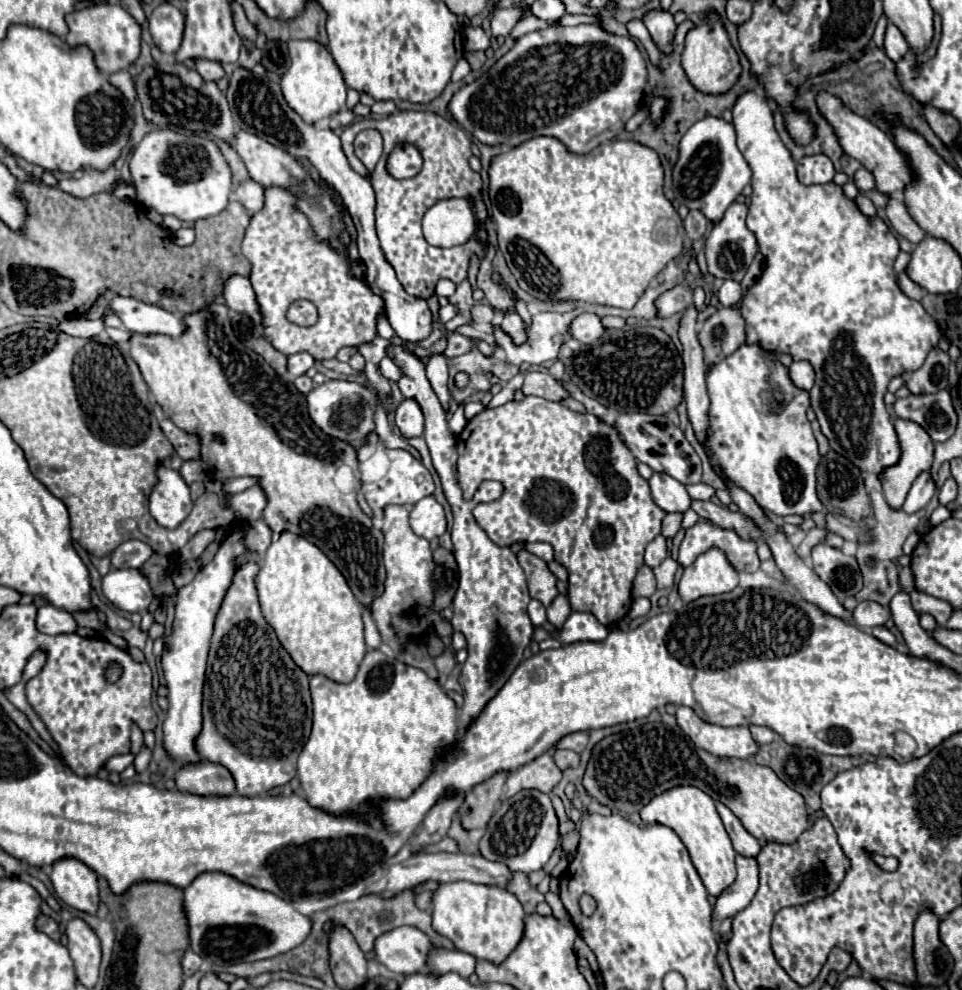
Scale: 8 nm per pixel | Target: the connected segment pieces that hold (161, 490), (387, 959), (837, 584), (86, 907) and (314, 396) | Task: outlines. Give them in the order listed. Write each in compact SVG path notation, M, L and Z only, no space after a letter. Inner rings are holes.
M159 466L157 476L159 484L151 492L149 510L163 528L175 530L189 516L193 500L179 472L171 470L169 466Z
M401 926L375 940L375 960L397 974L425 970L433 942L417 928Z
M821 542L813 546L811 558L815 574L833 590L839 600L855 596L863 588L863 578L855 556L845 556L839 548Z
M61 858L53 862L49 874L57 896L71 908L89 914L97 912L99 888L95 872L77 858Z
M327 380L315 386L307 394L307 410L311 420L323 432L327 432L327 436L337 440L347 440L347 444L351 444L357 450L361 448L363 440L375 430L375 418L371 412L375 410L375 404L377 404L377 394L373 390L369 390L365 384L347 382L347 380ZM365 408L367 408L367 414L365 414Z

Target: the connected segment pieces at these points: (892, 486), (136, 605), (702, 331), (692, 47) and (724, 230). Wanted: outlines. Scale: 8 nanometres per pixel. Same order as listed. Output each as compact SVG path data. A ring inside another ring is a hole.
M895 420L895 432L899 436L899 448L903 456L899 456L899 464L895 468L887 468L883 476L879 476L885 500L891 508L901 508L905 496L919 476L919 472L929 470L933 464L933 440L929 434L919 428L919 424L909 420Z
M115 568L103 576L103 594L125 612L143 612L153 600L147 578L139 570Z
M723 306L723 308L715 310L713 316L709 316L705 320L705 324L699 328L699 342L705 348L707 366L713 366L727 354L735 352L745 342L745 320L743 320L743 316L739 316L739 306Z
M711 14L711 20L705 24L699 24L697 28L689 30L687 40L685 40L685 52L681 56L683 70L691 84L699 88L699 92L727 92L731 88L739 74L741 74L741 64L735 48L729 42L729 36L719 20L719 16Z
M733 202L725 212L723 220L715 224L711 234L707 236L705 256L707 256L707 270L711 276L723 278L723 280L731 278L737 282L743 280L753 256L757 254L757 240L755 240L755 234L745 226L745 218L747 218L747 206Z

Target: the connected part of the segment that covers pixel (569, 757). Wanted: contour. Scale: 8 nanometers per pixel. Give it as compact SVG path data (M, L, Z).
M553 750L551 754L553 754L553 758L555 758L555 764L557 764L561 770L577 768L577 766L579 766L579 754L577 754L577 752L571 752L571 750Z

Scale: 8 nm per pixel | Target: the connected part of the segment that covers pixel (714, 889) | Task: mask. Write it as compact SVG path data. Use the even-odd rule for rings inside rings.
M679 786L663 792L661 796L655 796L649 804L641 808L641 818L645 824L665 824L671 830L677 832L681 842L691 854L691 862L701 876L707 892L711 896L719 896L725 888L729 888L735 880L735 850L731 846L729 834L725 832L725 826L715 810L715 802L711 796L707 796L699 788L691 786Z

